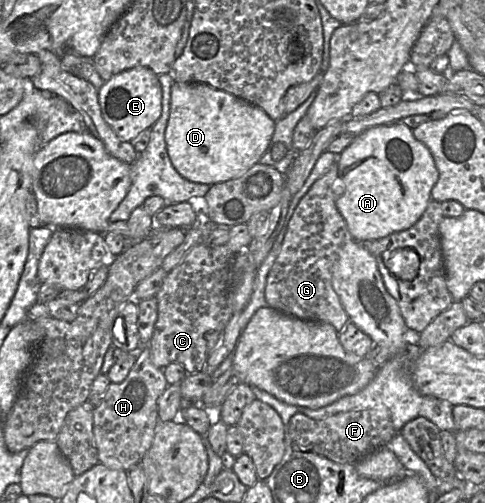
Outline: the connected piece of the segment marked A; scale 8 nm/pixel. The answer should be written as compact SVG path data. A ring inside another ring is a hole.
M405 124L371 127L339 154L338 178L343 181L344 194L336 197L336 206L347 228L358 242L384 238L412 227L432 199L431 191L439 179L439 172L430 150L414 137L413 129Z

